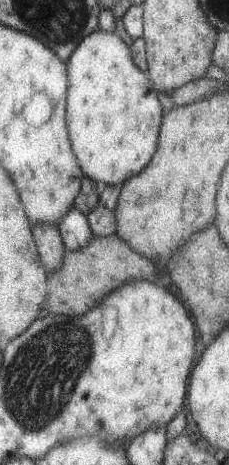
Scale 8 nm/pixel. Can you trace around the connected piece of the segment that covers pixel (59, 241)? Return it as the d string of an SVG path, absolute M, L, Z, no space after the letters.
M50 223L31 226L40 259L46 271L58 271L64 265L65 248L59 227Z

